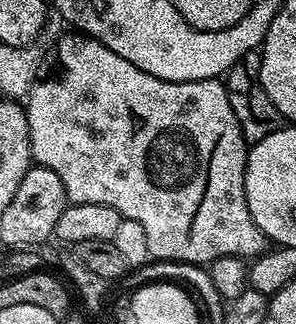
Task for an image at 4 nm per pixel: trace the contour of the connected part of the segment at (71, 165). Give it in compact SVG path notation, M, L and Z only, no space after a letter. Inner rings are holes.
M86 34L75 36L60 35L53 48L53 57L59 63L59 73L55 80L36 82L31 85L25 97L25 111L29 138L31 139L31 159L40 168L53 170L57 178L61 178L61 186L65 186L68 201L73 204L85 202L101 202L105 206L113 206L123 215L124 220L141 222L145 229L145 239L149 241L152 257L159 262L178 262L192 266L209 266L217 258L226 256L242 256L254 258L268 251L267 235L253 222L253 214L249 214L249 206L245 202L245 166L247 165L248 142L241 134L241 126L237 122L237 114L233 114L233 106L229 106L227 85L222 79L194 80L193 82L169 82L161 78L153 78L153 74L145 74L145 70L137 70L133 62L125 62L121 54L113 54L109 46Z

